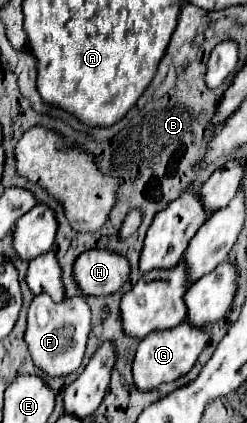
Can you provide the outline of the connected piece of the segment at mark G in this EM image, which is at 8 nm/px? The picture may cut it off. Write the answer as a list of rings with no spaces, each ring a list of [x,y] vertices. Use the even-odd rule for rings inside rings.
[[[181,322],[173,330],[159,330],[159,332],[153,332],[149,336],[141,338],[135,358],[133,358],[133,382],[135,382],[137,390],[149,392],[149,390],[159,388],[165,382],[173,382],[173,380],[185,376],[193,368],[193,364],[195,364],[197,356],[201,354],[203,346],[207,344],[207,340],[209,340],[209,332],[199,330],[199,328],[191,326],[189,322]]]

